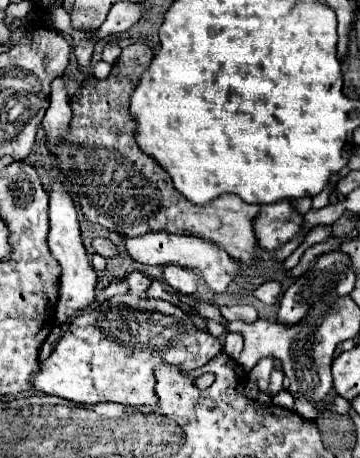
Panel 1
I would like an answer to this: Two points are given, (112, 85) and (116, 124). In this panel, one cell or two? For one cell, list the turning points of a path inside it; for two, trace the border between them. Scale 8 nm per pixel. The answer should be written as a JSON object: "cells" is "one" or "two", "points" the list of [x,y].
{"cells":"one","points":[[113,104]]}

